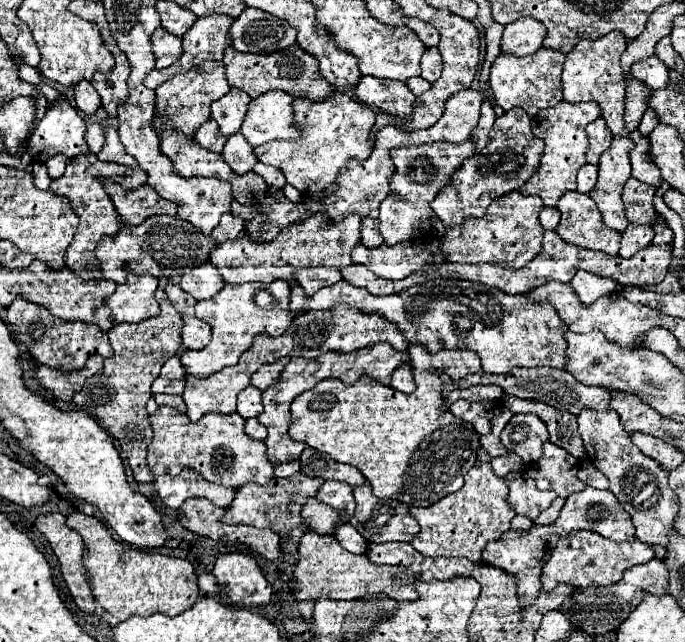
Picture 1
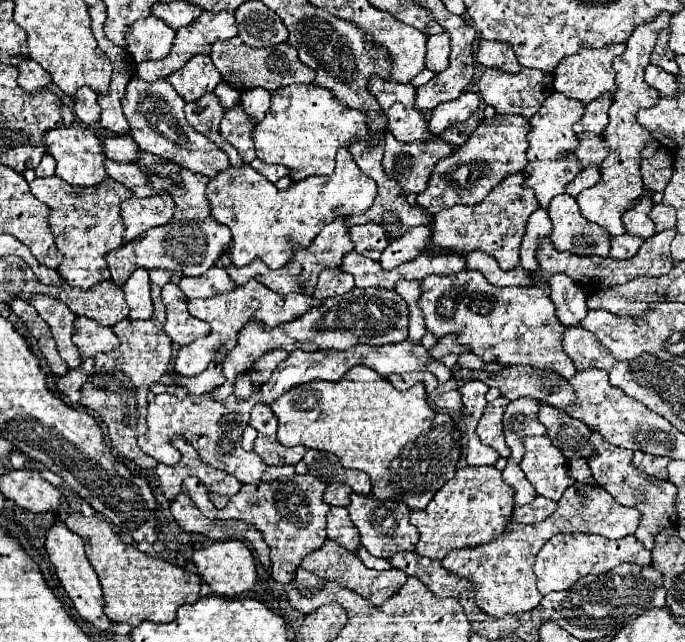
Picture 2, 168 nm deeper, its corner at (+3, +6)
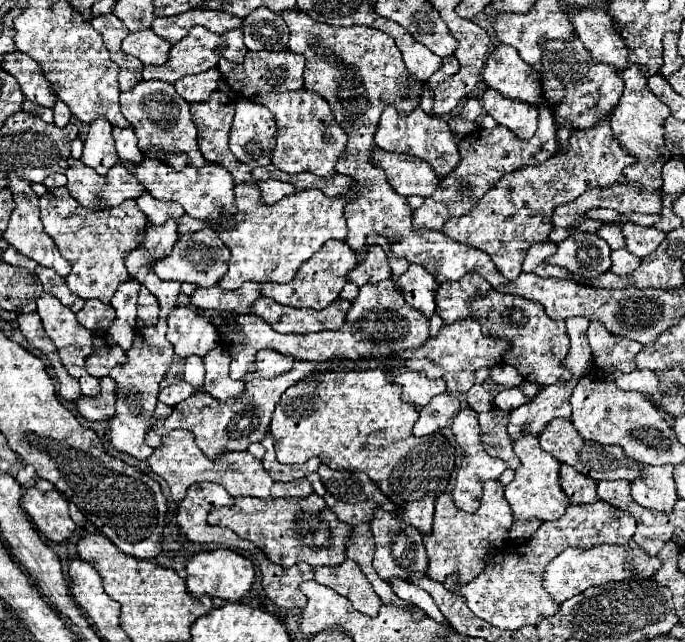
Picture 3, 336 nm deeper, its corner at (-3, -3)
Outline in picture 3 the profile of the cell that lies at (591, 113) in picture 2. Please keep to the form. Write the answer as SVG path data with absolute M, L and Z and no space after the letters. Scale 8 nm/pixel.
M578 37L570 41L572 43L562 43L562 39L546 39L546 43L542 43L542 49L546 51L546 55L542 55L542 93L556 121L568 121L572 127L588 129L618 105L624 83L614 67L590 63L590 53L582 47Z

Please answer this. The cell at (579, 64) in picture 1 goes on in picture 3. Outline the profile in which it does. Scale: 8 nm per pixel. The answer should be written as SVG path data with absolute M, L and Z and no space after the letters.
M594 7L570 11L570 23L574 23L580 41L592 53L596 63L608 63L616 71L628 67L626 45L606 11L594 11Z

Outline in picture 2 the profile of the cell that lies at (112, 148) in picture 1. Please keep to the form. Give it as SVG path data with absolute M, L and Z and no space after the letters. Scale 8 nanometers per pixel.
M110 158L104 160L104 168L108 170L108 176L118 180L120 184L128 186L132 190L134 196L138 198L146 198L146 196L154 196L154 194L166 194L166 192L156 192L142 176L142 172L138 170L138 166L134 162L112 162Z

